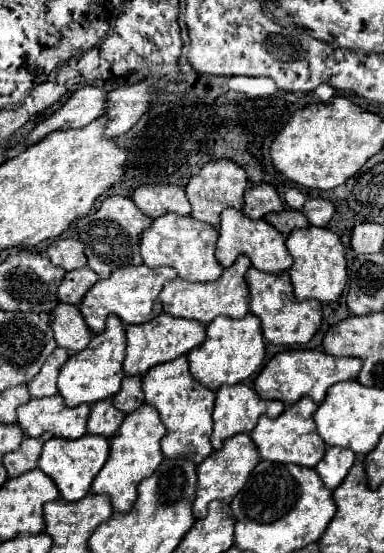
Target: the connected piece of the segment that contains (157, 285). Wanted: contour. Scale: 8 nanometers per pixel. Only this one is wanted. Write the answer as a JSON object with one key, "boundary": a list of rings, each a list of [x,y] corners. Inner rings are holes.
{"boundary":[[[125,266],[115,272],[111,272],[109,278],[99,280],[89,288],[89,292],[83,296],[83,302],[79,304],[79,310],[85,318],[85,324],[93,334],[103,332],[105,320],[109,314],[115,314],[123,324],[145,324],[159,316],[163,312],[159,304],[159,292],[165,282],[177,278],[177,272],[171,266],[159,266],[159,268],[149,268],[149,266]]]}

